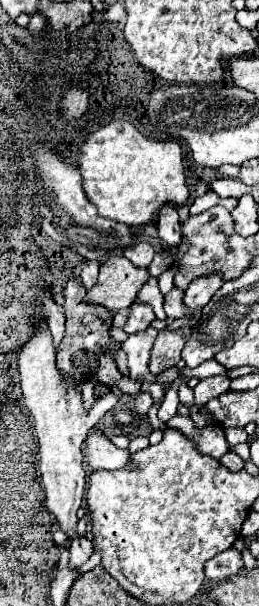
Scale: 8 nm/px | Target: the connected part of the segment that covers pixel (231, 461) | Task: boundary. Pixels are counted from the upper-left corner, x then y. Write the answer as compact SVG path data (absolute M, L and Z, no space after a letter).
M227 452L227 454L223 454L221 458L219 458L219 462L223 464L223 466L227 466L231 472L239 472L241 468L243 468L243 460L235 454L235 452Z

